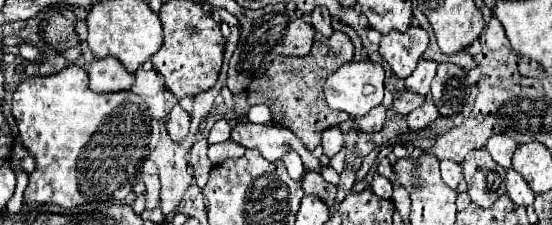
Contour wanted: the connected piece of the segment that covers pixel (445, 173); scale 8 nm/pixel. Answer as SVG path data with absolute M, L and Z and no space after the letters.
M443 160L443 162L441 162L441 178L443 178L443 182L445 182L449 188L453 188L453 190L457 188L459 180L463 178L461 174L463 174L461 164L455 164L455 162L451 162L451 160Z

